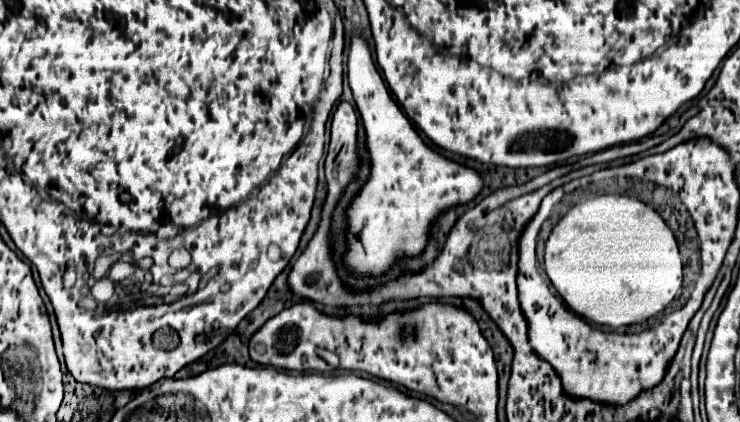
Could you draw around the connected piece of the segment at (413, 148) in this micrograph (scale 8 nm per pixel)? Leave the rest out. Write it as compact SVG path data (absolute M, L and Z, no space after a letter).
M352 37L350 53L348 53L348 81L356 99L356 107L360 111L364 129L366 129L366 147L370 151L372 159L372 173L370 181L362 187L362 191L354 197L350 209L348 209L348 253L344 257L346 267L354 271L356 275L382 275L400 255L416 257L422 253L426 245L426 237L430 231L432 221L440 211L444 211L450 205L468 203L474 199L482 189L482 179L474 169L462 167L438 153L434 153L430 147L424 145L408 117L402 113L402 109L396 105L396 101L390 97L388 88L380 72L374 67L368 43L362 37Z

